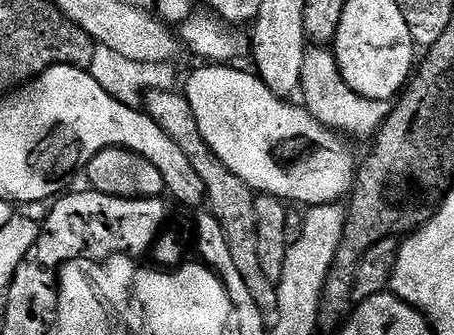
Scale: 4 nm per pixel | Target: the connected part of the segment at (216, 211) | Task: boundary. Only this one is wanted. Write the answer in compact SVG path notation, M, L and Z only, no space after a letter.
M171 90L152 91L147 94L145 103L147 114L170 139L177 143L180 149L183 149L184 155L190 161L190 167L200 177L206 192L207 208L222 227L222 233L227 238L228 248L231 249L236 268L244 277L244 284L255 299L256 305L262 310L264 316L277 316L278 289L275 284L268 281L268 277L264 277L264 269L260 269L260 259L256 249L255 194L246 183L227 170L212 153L203 140L195 117L192 116L191 106L188 105L183 94Z

